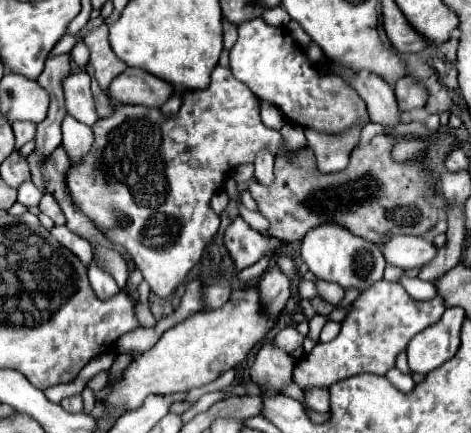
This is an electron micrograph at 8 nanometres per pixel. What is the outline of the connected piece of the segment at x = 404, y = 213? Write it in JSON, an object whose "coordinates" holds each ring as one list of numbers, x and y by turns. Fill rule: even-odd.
{"coordinates":[[375,135,367,145,353,151,345,171,329,175,315,169,311,149,301,151,295,161,277,157,273,169,275,181,271,185,259,181,249,183,257,211,269,221,269,235,293,243,301,241,309,229,323,223,341,225,373,243,381,243,391,235,425,235,439,221,439,213,425,205,425,193,421,193,425,177,421,177,421,169,397,165,391,157,391,147,393,137]]}

